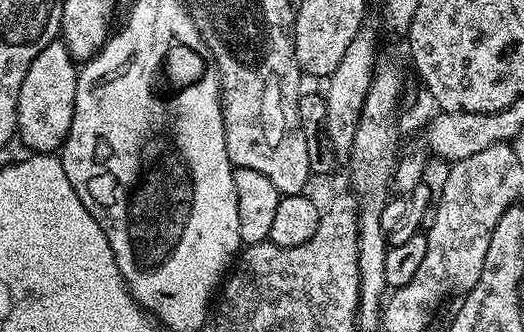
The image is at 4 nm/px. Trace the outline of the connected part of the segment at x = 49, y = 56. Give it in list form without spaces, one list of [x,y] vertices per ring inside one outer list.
[[[60,42],[47,44],[38,58],[30,62],[30,70],[26,70],[26,78],[22,78],[16,111],[18,140],[32,148],[28,150],[36,154],[52,154],[63,145],[74,118],[77,75],[77,61],[68,55],[67,48]]]

